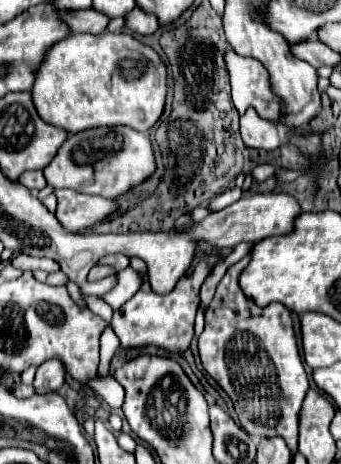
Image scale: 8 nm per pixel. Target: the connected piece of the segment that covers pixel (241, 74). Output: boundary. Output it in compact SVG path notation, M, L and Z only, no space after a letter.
M232 49L226 53L226 65L232 83L232 99L240 115L252 107L262 119L274 121L276 125L282 123L282 99L274 97L270 91L270 77L266 75L266 67L258 63L258 59L240 57Z

